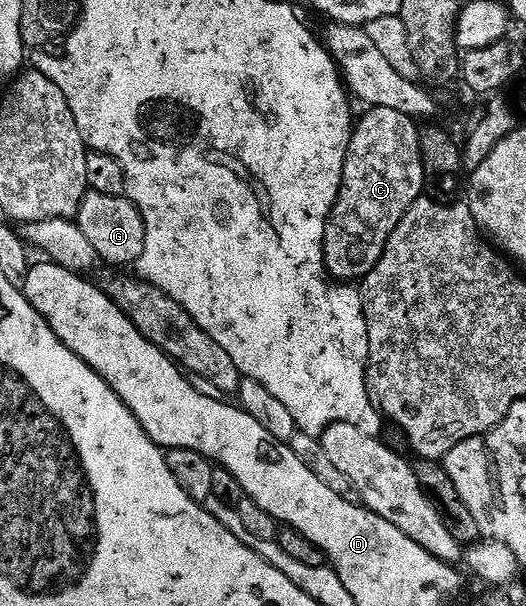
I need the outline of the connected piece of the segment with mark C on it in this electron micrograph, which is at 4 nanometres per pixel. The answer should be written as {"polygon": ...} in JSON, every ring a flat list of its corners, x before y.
{"polygon":[[371,106,353,127,349,148,346,150,341,188,334,205,335,216,327,223,325,236,325,264,327,275,335,281,358,282,374,270,383,255,392,232,399,226,408,208,425,191,423,162,420,156,418,131,415,119,395,109]]}

